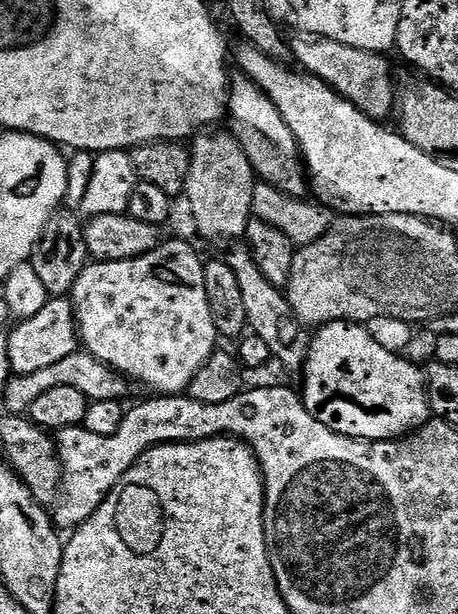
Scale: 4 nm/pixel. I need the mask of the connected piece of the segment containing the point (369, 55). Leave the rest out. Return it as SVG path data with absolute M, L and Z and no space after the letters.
M297 33L297 38L291 39L293 56L295 61L307 73L313 74L316 78L321 78L327 86L333 86L343 98L350 100L360 109L367 118L375 118L384 120L390 111L395 107L396 86L394 78L392 82L392 70L388 67L388 62L383 53L374 50L363 50L362 48L350 48L350 44L338 44L338 40L330 40L329 38L319 38L316 34Z

